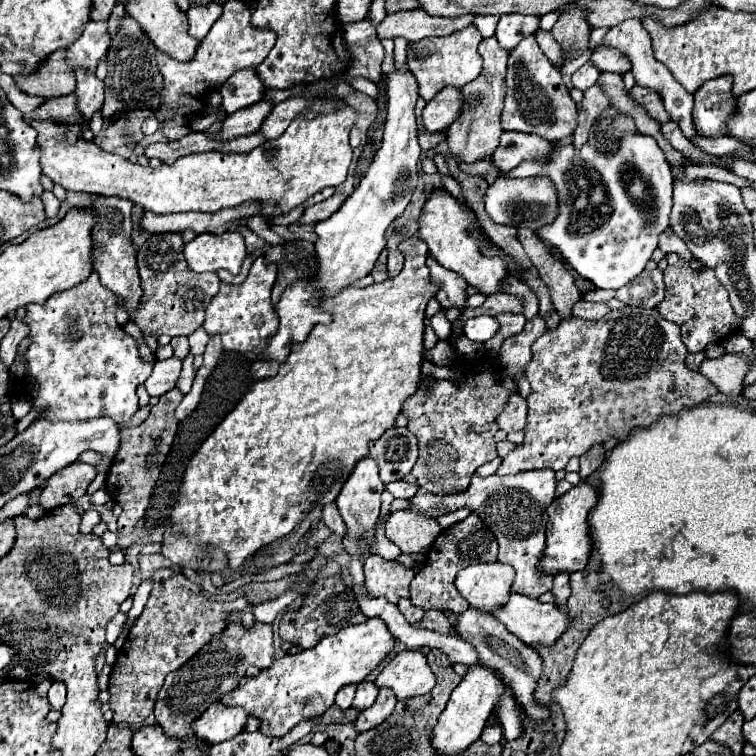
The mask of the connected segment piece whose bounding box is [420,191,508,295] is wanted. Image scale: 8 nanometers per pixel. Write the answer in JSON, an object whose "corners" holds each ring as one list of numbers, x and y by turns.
{"corners":[[434,191,420,215,420,237,428,243,432,259,436,259,442,267,462,275,468,285,480,289,480,293,492,295,500,291,500,283,508,275,506,263,502,257,484,257,480,253,480,239,472,223,478,223,474,215,466,207,462,207,448,191]]}

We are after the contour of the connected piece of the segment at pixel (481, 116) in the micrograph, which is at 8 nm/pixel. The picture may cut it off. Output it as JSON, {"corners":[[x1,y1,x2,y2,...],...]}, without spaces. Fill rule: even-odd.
{"corners":[[490,37,480,43,478,53,484,59,482,73,470,81,468,85,462,87,464,95,464,109,462,115,448,127,448,147,450,153,460,157,464,163,476,163,478,159,490,157,494,149,500,143,502,127,500,127,500,113,504,107,504,97,506,97,506,87,504,87,504,75,506,75,506,61,508,61,508,51,500,47,500,43]]}

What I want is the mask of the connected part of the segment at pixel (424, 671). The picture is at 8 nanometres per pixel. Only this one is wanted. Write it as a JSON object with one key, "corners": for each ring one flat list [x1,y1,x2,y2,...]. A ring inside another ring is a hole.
{"corners":[[418,649,398,653,376,677,376,687,388,687,396,699,410,699,434,689,436,677]]}

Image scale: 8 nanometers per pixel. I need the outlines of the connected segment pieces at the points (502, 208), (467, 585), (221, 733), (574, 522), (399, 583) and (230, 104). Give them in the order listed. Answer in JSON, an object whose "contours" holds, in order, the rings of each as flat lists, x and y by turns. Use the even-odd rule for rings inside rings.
{"contours":[[[498,175,492,185,486,189,486,213,498,225,510,225,516,229,540,229,554,221,558,213,556,187,546,177,528,177,528,179,510,179]],[[480,563,462,569,456,577,460,595,480,613,492,613,508,603,514,571,506,563]],[[214,703,202,713,202,717,196,719,196,723,192,723,192,729,200,739,206,739,210,743,222,743,240,735,246,727,248,717,250,715,248,711,244,711,244,707]],[[580,481,576,487,572,487,568,493,564,493,562,497,554,499,552,505,548,507,548,529,546,529,546,553,544,559,540,561,540,571,544,573,574,573,574,571,582,571,590,559,590,551,592,551,592,539,590,539,590,531,588,531,588,513,592,511,592,507,598,501,598,487]],[[370,554,364,563,368,595,386,597,390,603,410,597,410,581,414,575,414,569,406,569,396,561,386,561,377,554]],[[242,69,236,71,224,85,222,85,222,107,228,115,236,113,238,109,250,107,260,101,266,93,264,83,256,75,256,69]]]}

